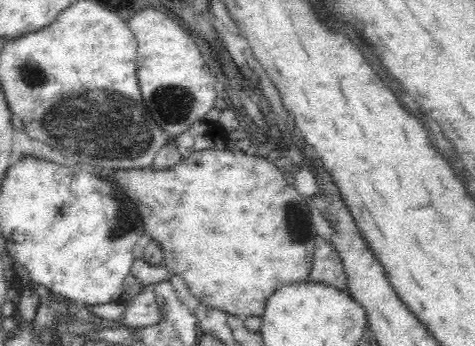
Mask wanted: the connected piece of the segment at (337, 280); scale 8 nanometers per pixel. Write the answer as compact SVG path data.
M320 235L315 236L313 263L308 279L341 289L346 287L343 264L338 253L329 240Z

